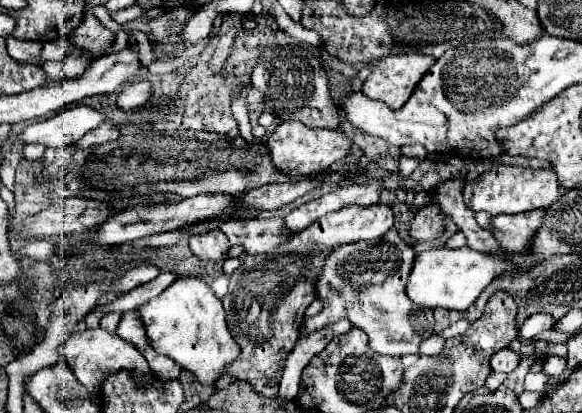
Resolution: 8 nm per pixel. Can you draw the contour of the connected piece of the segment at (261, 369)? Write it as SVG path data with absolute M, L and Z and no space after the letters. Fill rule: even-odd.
M388 203L346 205L316 219L296 235L296 239L290 239L284 247L272 251L272 255L246 255L240 269L230 277L228 293L222 299L230 333L240 345L240 355L226 365L224 373L248 381L252 391L260 395L276 397L284 361L300 335L304 311L314 301L314 279L320 273L324 255L328 255L328 247L350 241L380 239L392 225L394 211ZM244 311L260 311L256 323L244 325Z

